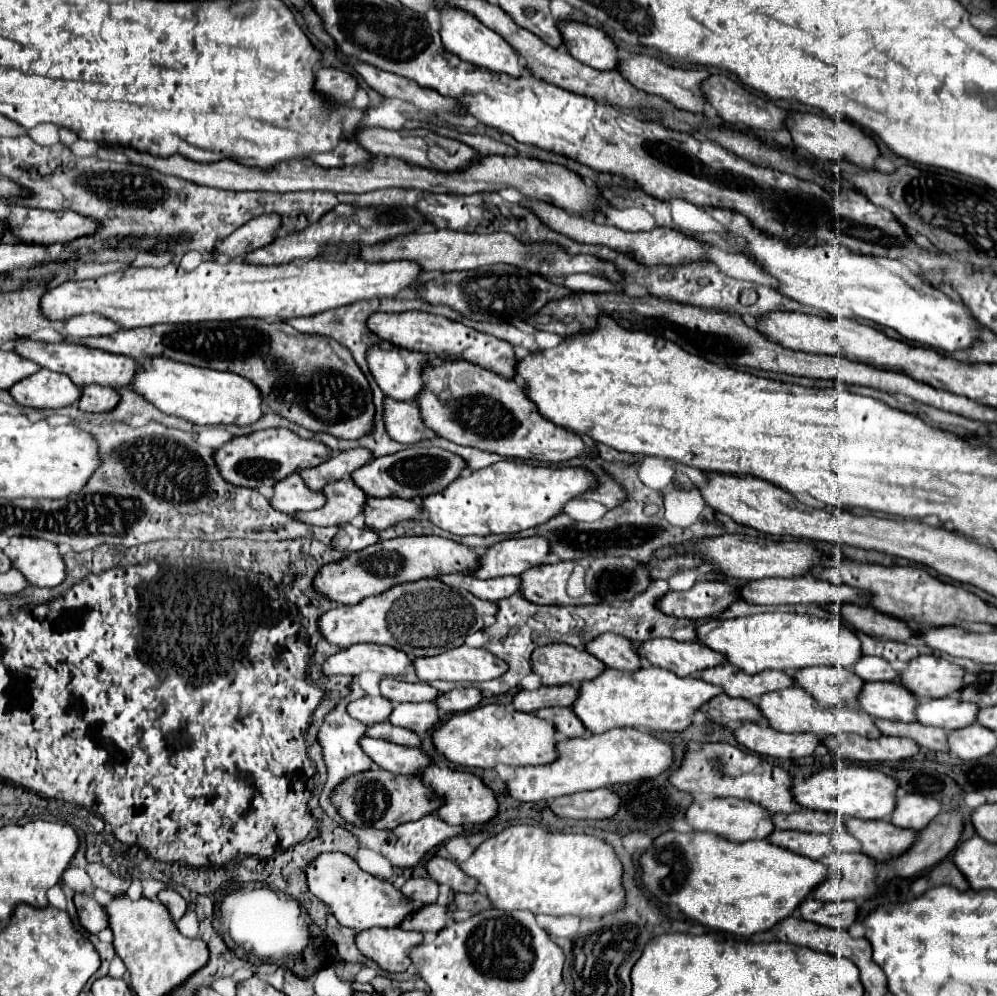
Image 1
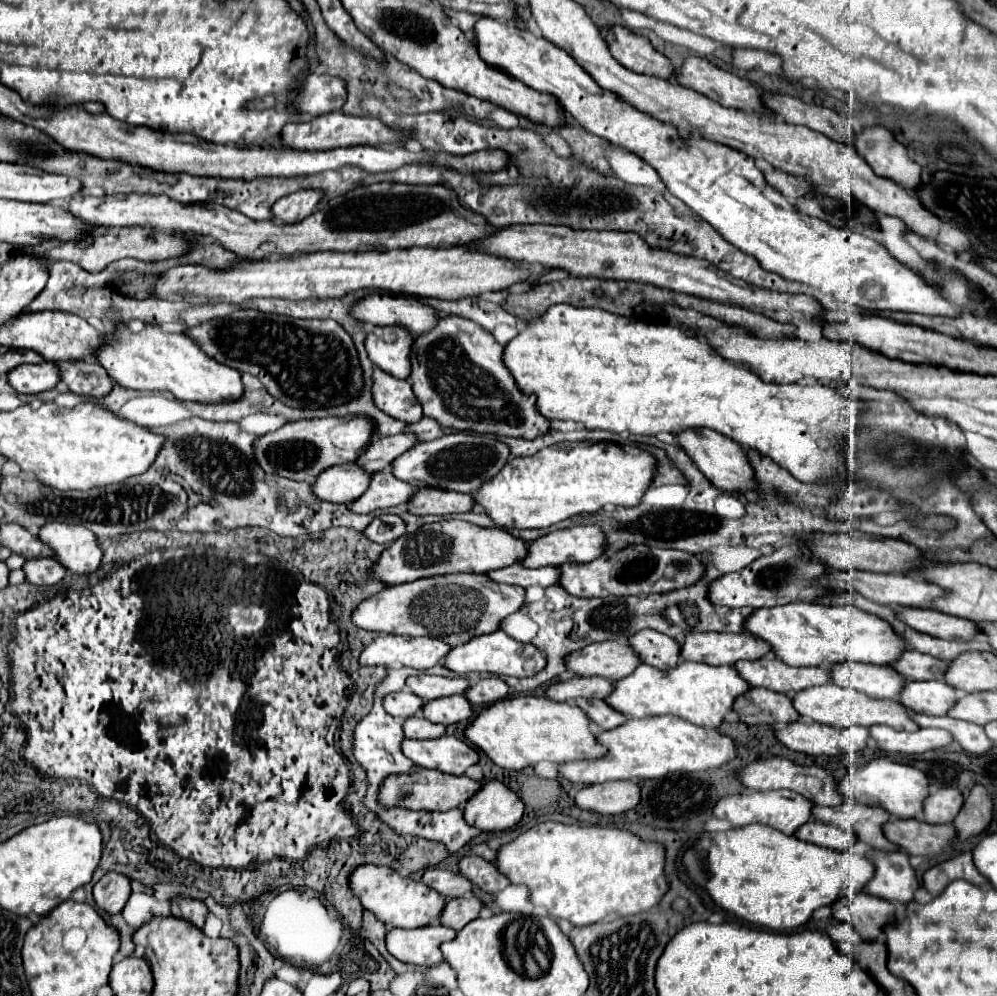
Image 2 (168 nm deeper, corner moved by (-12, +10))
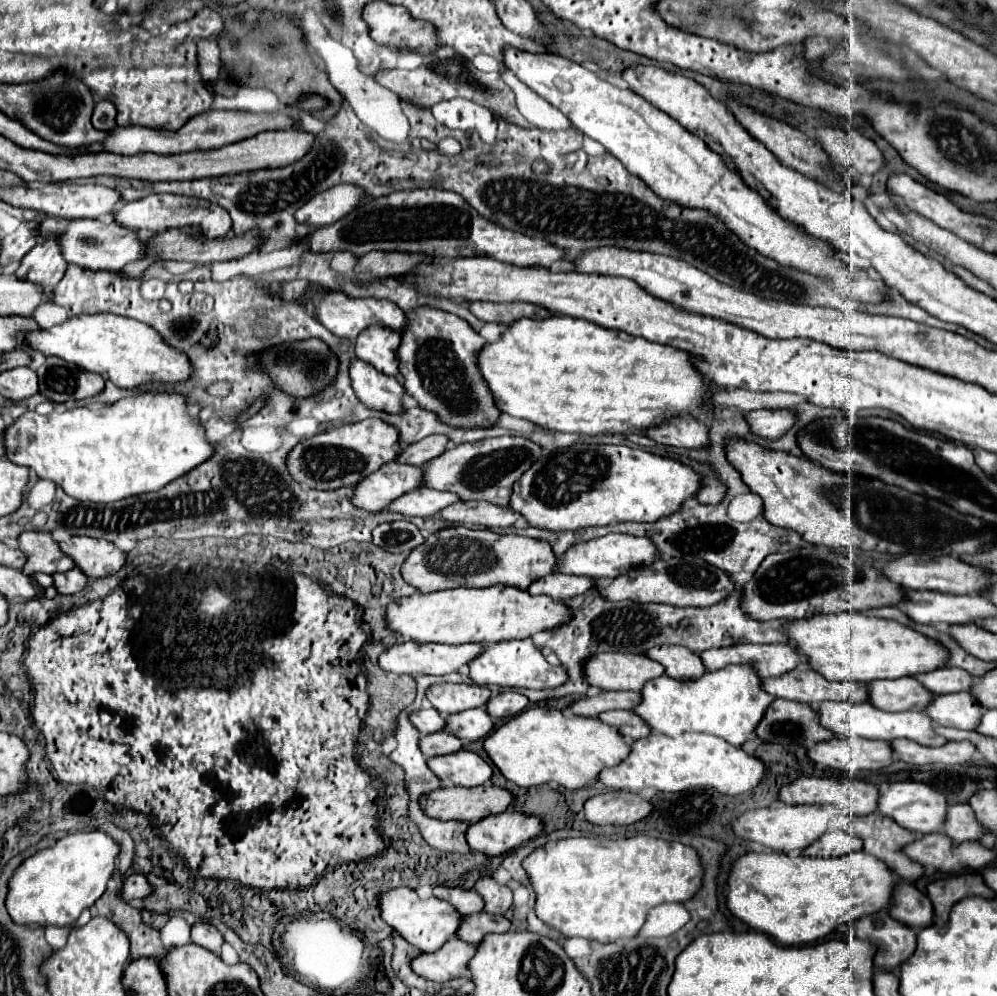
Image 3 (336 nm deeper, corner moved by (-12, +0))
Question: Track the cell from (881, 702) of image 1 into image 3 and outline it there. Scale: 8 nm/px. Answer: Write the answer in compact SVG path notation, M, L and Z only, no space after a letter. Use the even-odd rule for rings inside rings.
M965 691L949 695L933 695L925 715L937 725L955 729L975 729L979 725L981 705Z

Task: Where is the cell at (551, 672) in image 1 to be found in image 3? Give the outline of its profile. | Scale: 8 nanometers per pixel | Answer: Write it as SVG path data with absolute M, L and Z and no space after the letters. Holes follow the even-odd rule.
M601 653L593 655L593 659L587 659L585 663L585 681L589 685L595 685L603 691L641 691L643 685L649 679L655 679L663 673L665 669L657 663L651 661L645 655L633 655L633 653Z

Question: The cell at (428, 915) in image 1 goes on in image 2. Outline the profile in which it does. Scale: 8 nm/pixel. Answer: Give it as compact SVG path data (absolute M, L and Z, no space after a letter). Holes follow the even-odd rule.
M467 893L465 897L459 897L459 899L451 899L445 907L445 913L441 915L441 925L461 931L469 921L479 917L483 907L485 905L471 893Z

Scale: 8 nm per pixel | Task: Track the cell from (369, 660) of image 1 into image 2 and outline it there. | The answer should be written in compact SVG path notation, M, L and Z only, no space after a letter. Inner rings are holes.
M381 635L361 653L361 665L405 665L413 669L429 669L445 659L449 645L433 637Z

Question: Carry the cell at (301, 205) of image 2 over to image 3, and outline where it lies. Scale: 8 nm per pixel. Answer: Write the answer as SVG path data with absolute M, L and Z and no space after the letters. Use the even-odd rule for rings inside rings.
M335 185L327 191L317 193L313 199L309 199L309 203L299 207L295 211L295 221L305 223L311 229L335 223L353 207L357 207L361 197L363 193L355 185Z

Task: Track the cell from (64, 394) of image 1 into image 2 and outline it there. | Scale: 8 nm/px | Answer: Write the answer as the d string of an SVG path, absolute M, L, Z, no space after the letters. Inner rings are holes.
M43 361L39 365L19 365L13 371L7 373L9 385L17 393L41 393L47 389L57 387L59 383L59 373L57 365Z

